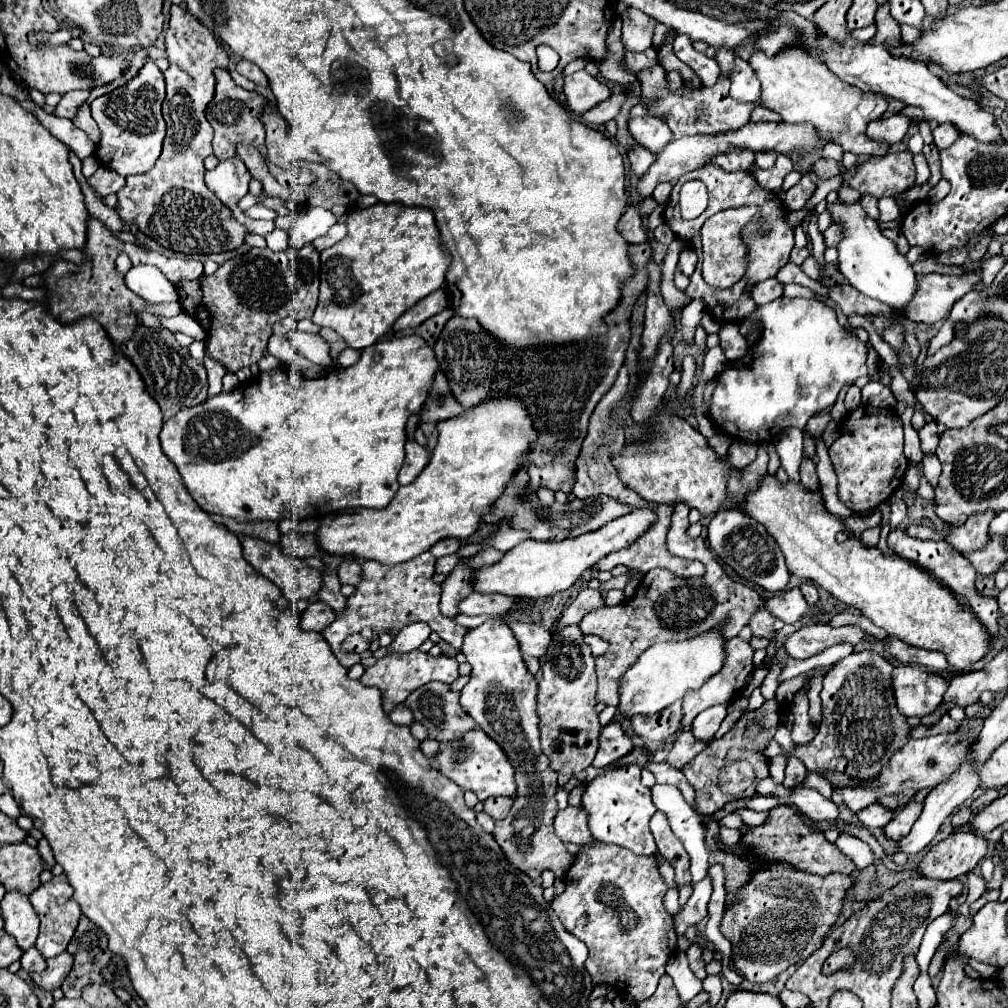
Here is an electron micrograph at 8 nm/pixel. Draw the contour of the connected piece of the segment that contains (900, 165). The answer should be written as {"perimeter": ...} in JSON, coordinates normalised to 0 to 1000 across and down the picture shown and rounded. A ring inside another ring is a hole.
{"perimeter":[[[880,152],[878,156],[866,156],[854,162],[844,178],[844,186],[852,191],[864,191],[868,195],[892,195],[900,186],[908,184],[908,166],[904,152]]]}

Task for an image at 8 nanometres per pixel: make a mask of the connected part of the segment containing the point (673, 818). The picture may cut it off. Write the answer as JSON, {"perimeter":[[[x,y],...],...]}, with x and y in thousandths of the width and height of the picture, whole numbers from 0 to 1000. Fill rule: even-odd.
{"perimeter":[[[648,779],[646,787],[650,801],[664,811],[668,826],[678,834],[682,846],[686,848],[686,878],[693,876],[703,864],[703,846],[697,834],[699,820],[695,811],[686,803],[670,779]]]}

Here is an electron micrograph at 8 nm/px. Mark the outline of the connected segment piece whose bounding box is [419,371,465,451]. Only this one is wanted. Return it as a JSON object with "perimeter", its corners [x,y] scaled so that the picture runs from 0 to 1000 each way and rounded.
{"perimeter":[[[436,368],[434,374],[432,374],[432,380],[426,388],[426,394],[424,394],[424,400],[420,404],[420,410],[418,410],[418,418],[416,418],[416,424],[418,428],[422,430],[424,434],[424,443],[426,447],[432,445],[432,422],[434,418],[439,418],[443,414],[451,414],[455,410],[459,410],[461,406],[451,398],[451,394],[447,392],[447,386],[443,382],[443,376],[441,372]]]}

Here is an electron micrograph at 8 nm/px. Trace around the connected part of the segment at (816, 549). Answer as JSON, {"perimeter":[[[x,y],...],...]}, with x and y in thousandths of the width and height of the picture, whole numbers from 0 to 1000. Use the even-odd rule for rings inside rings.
{"perimeter":[[[761,471],[753,485],[741,491],[735,503],[761,523],[787,570],[805,574],[809,580],[813,578],[828,594],[850,602],[882,630],[906,642],[938,648],[941,660],[949,666],[961,666],[981,646],[981,630],[969,612],[961,608],[961,602],[953,600],[938,580],[928,578],[900,555],[856,543],[830,513],[818,507],[814,489],[799,487],[787,477],[775,481],[771,473]],[[834,529],[842,533],[830,539],[830,531]]]}

